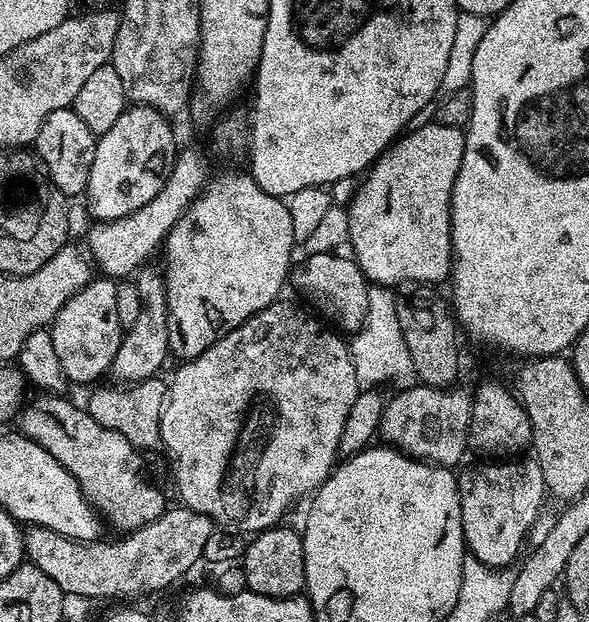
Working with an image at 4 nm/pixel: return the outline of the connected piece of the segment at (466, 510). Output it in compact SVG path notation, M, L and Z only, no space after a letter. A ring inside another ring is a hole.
M534 458L522 459L480 464L457 475L465 547L473 557L493 568L506 568L512 564L527 533L541 515L540 508L546 499L541 466Z

